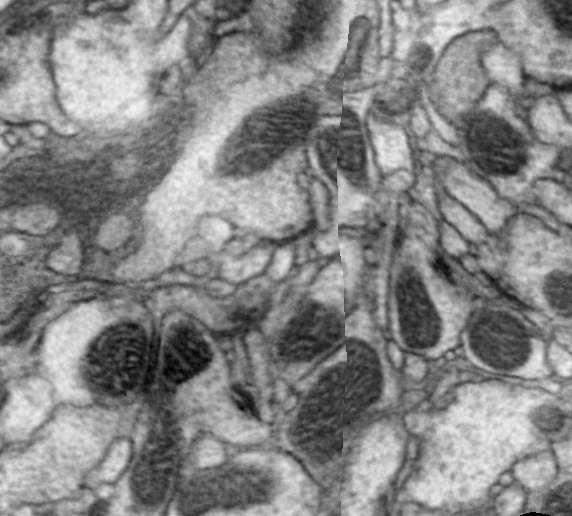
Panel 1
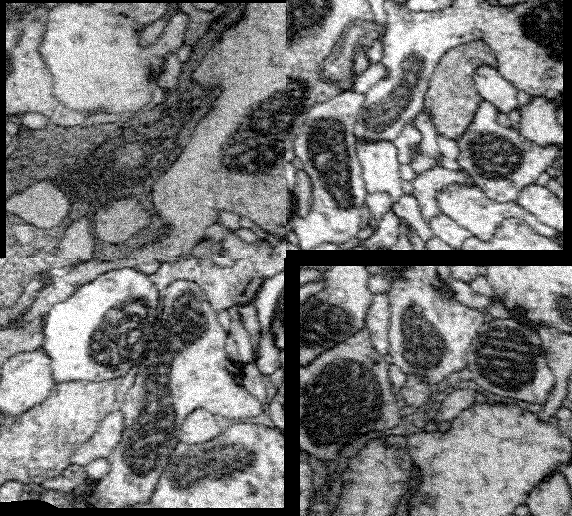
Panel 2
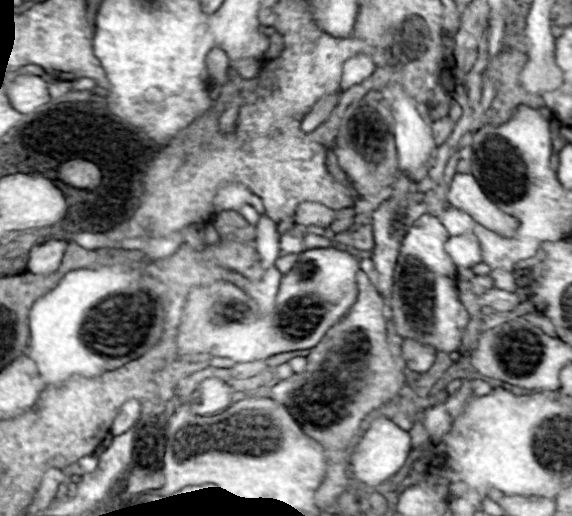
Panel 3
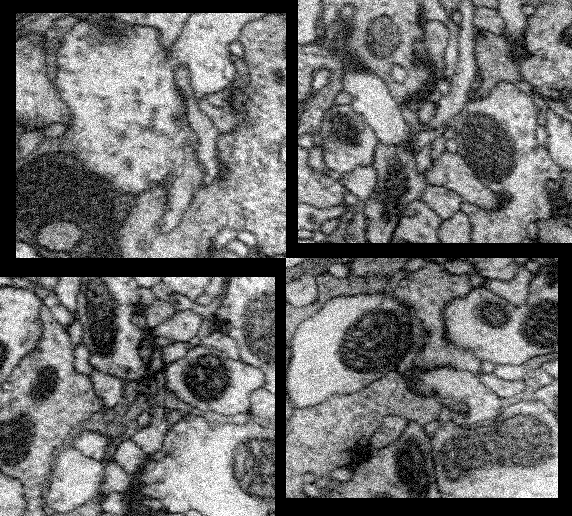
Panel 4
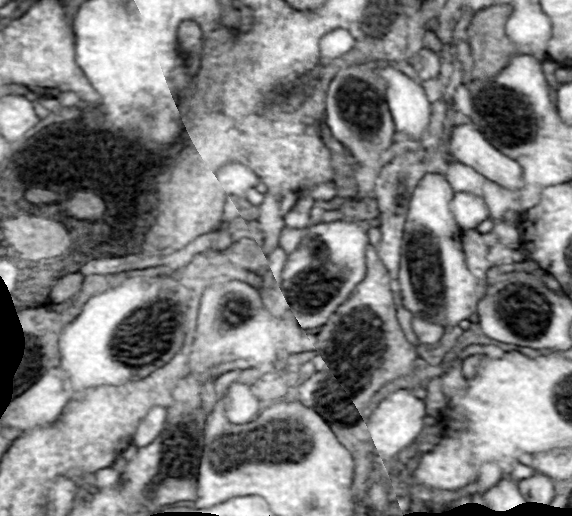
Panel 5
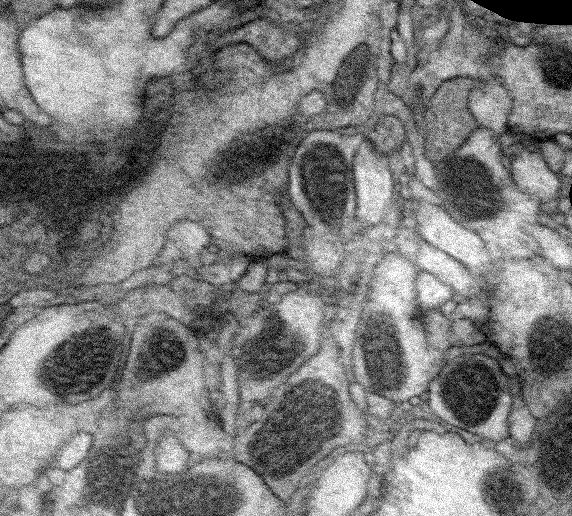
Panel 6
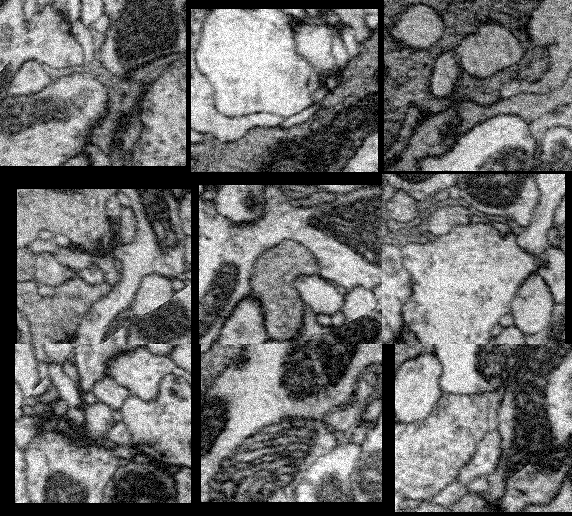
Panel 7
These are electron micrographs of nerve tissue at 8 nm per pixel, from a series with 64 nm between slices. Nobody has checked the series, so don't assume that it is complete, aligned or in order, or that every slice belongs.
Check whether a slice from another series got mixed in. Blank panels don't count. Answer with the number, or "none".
none

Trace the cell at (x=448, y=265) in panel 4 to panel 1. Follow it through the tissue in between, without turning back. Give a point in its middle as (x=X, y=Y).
(x=216, y=289)

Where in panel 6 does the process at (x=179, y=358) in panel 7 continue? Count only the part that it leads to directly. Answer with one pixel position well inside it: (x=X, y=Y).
(x=554, y=246)

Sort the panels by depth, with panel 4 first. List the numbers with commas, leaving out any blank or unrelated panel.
4, 3, 5, 6, 1, 2, 7

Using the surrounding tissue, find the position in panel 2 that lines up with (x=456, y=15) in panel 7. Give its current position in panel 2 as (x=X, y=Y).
(x=86, y=183)

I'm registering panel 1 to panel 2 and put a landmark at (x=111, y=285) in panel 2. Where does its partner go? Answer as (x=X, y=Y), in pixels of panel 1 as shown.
(x=108, y=305)

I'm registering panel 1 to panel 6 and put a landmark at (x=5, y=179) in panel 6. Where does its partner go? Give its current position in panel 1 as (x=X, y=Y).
(x=25, y=190)

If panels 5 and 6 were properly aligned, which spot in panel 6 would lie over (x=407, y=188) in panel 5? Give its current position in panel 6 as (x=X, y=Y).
(x=366, y=267)

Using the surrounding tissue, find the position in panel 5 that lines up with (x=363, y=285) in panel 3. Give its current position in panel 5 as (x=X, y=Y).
(x=371, y=260)

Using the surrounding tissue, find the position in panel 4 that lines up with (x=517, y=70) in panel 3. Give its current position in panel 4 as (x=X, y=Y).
(x=492, y=50)

